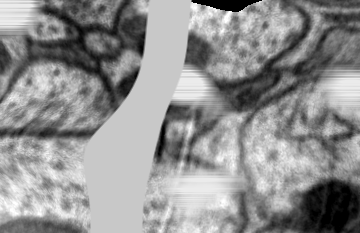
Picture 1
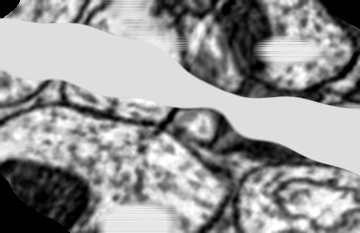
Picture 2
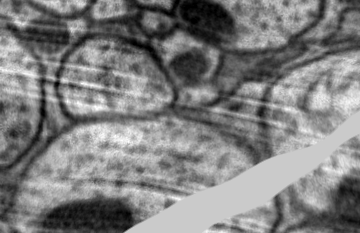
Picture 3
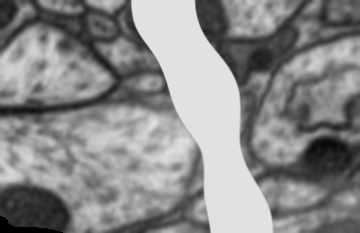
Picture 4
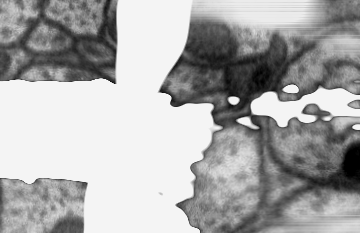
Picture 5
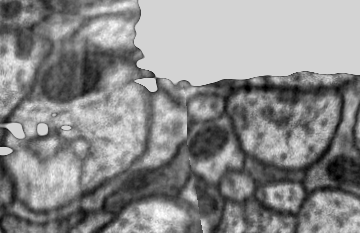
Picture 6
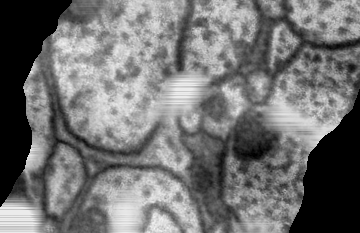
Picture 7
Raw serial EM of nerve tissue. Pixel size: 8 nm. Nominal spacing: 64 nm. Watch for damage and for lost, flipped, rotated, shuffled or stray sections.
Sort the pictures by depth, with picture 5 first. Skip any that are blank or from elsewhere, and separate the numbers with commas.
5, 4, 2, 7, 3, 1, 6

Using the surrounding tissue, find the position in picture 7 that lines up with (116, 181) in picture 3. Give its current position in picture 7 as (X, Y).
(121, 10)

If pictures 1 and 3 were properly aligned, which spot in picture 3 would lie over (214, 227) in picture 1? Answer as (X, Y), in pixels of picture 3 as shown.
(247, 218)

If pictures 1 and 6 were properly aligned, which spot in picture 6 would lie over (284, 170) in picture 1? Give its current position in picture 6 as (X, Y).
(106, 109)

